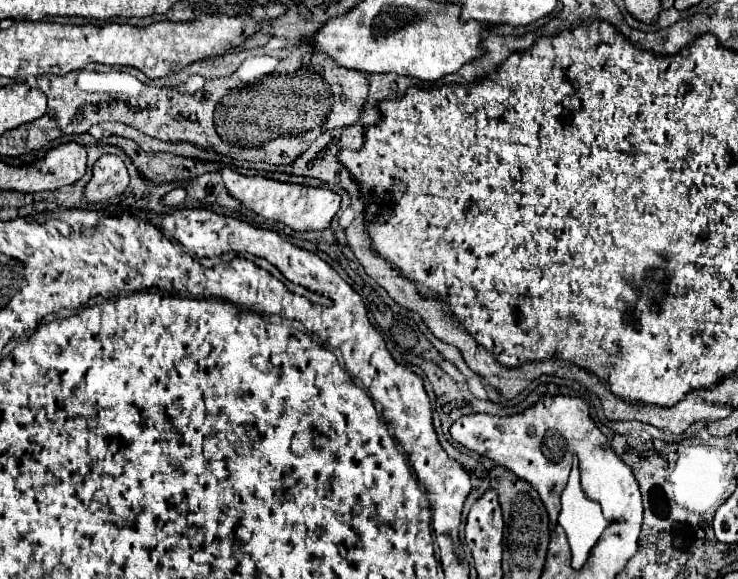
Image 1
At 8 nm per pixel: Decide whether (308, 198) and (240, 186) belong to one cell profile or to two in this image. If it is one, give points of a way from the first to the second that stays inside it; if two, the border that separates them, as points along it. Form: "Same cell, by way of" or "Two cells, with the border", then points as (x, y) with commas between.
Same cell, by way of (301, 205), (282, 210), (270, 192)

